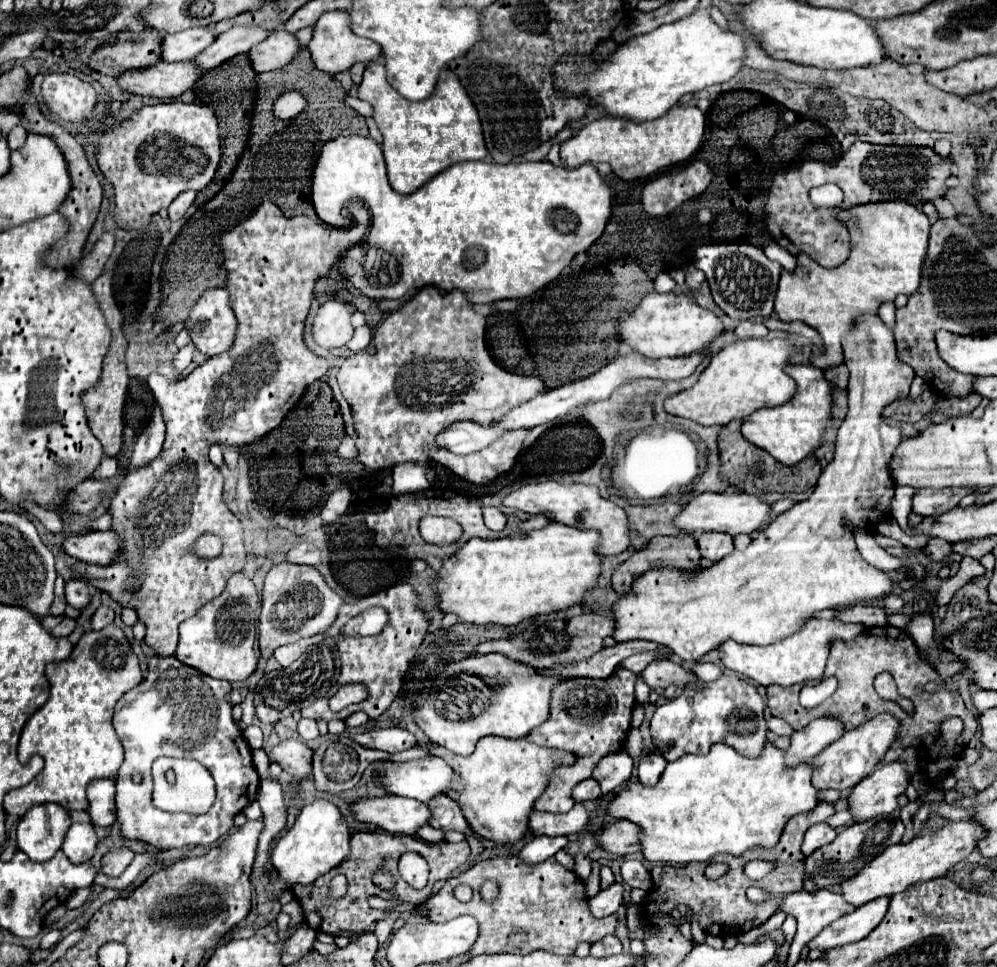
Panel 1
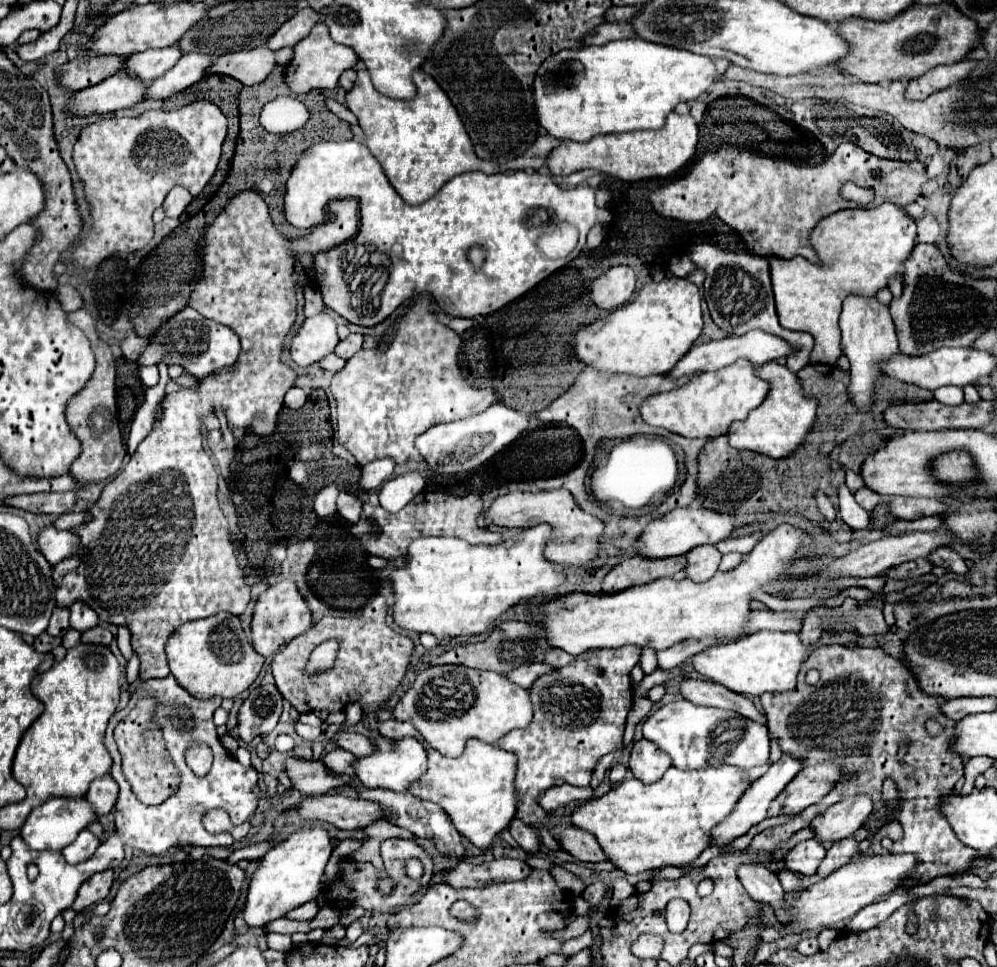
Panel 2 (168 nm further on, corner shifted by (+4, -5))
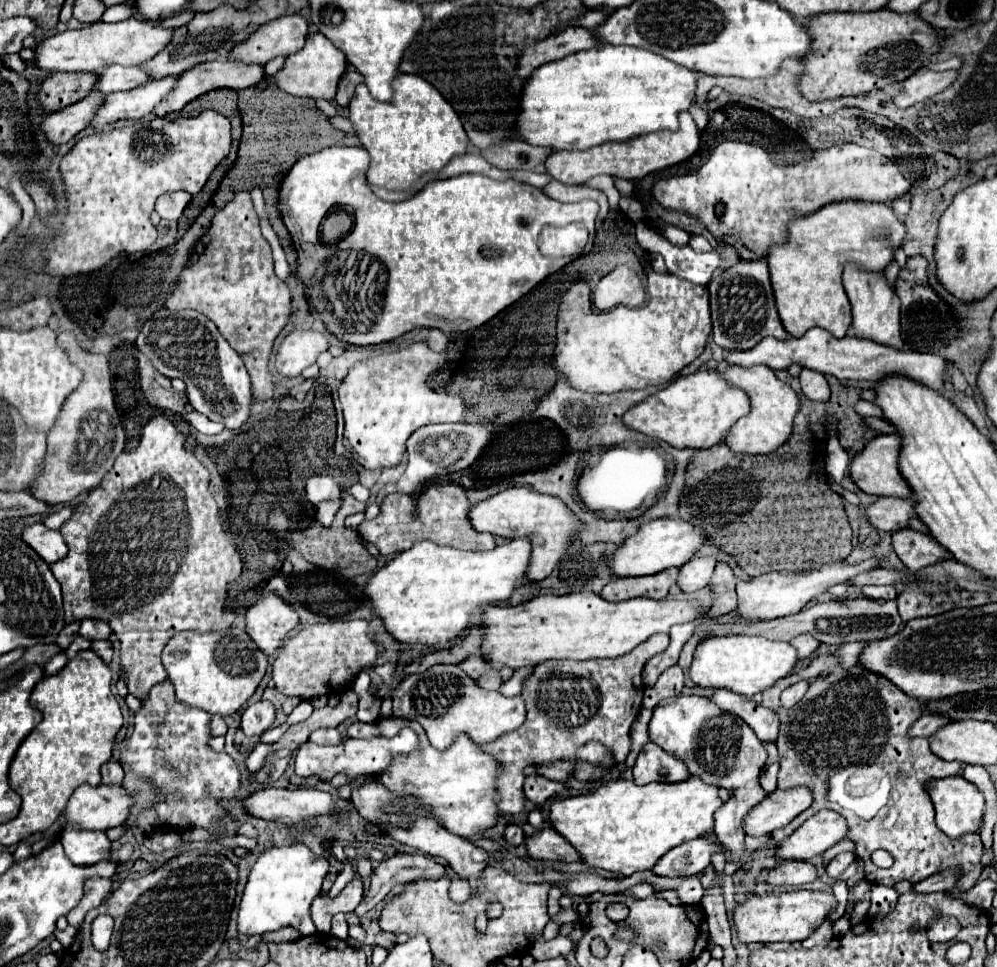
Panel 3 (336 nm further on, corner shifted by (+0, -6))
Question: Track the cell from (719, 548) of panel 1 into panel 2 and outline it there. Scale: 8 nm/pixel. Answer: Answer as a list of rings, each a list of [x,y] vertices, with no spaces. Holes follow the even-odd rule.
[[[699,545],[687,553],[687,577],[693,581],[711,579],[721,563],[721,553],[715,545]]]

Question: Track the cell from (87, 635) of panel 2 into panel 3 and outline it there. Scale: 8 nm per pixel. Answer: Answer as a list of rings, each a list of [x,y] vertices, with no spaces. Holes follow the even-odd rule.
[[[99,640],[99,642],[93,642],[91,650],[95,650],[95,654],[99,654],[99,658],[109,664],[111,662],[111,656],[113,656],[113,646],[109,640]]]

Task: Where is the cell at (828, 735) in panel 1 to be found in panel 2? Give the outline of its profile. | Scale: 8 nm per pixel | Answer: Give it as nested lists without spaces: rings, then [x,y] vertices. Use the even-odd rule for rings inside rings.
[[[783,753],[781,759],[779,759],[777,763],[773,763],[773,767],[771,767],[763,777],[759,777],[759,779],[751,785],[751,789],[747,789],[747,793],[743,793],[739,805],[735,807],[735,813],[731,813],[731,817],[727,817],[727,821],[723,821],[723,825],[719,825],[719,829],[715,829],[715,837],[719,837],[719,841],[715,841],[715,845],[729,843],[729,841],[733,841],[735,837],[745,835],[745,833],[751,829],[751,825],[763,821],[763,819],[767,817],[767,811],[769,811],[771,803],[775,801],[775,797],[791,783],[791,779],[793,779],[801,769],[803,769],[803,761],[801,761],[801,759],[797,759],[797,757],[789,755],[789,753]]]

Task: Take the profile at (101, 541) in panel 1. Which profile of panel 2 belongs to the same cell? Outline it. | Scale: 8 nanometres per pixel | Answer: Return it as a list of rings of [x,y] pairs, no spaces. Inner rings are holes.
[[[47,527],[39,533],[39,547],[51,565],[57,565],[59,561],[73,557],[75,553],[79,555],[83,551],[79,549],[81,547],[79,535],[71,531],[59,531],[55,527]]]

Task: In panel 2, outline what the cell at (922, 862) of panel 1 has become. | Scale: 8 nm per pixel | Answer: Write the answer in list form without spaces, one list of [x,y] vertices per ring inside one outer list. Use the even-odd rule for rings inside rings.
[[[861,855],[855,861],[843,865],[829,877],[813,883],[811,887],[797,893],[797,901],[793,903],[791,925],[783,929],[765,929],[761,933],[763,941],[779,939],[789,931],[807,931],[807,929],[823,929],[823,927],[843,927],[857,911],[865,905],[875,903],[877,899],[891,895],[903,881],[907,873],[915,871],[917,855]]]

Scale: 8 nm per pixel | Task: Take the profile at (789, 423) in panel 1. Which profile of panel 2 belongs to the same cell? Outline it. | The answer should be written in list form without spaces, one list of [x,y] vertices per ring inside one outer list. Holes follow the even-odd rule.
[[[771,361],[757,367],[757,373],[759,377],[765,377],[765,381],[771,383],[771,393],[767,395],[767,401],[763,401],[763,405],[759,405],[749,413],[747,419],[735,421],[729,427],[727,435],[735,449],[749,449],[773,459],[785,459],[787,455],[799,451],[805,437],[813,429],[817,401],[813,397],[805,397],[799,377],[793,371],[789,371],[785,365]]]

